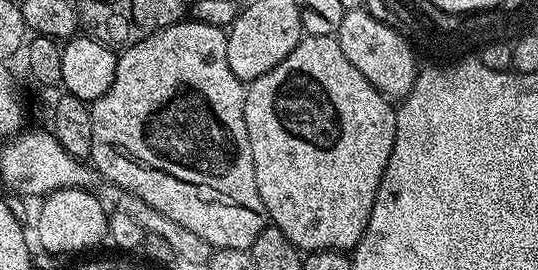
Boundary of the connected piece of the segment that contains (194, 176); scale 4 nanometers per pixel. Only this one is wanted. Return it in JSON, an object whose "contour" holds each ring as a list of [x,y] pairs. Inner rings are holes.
{"contour":[[[184,18],[177,24],[170,24],[167,28],[157,30],[149,34],[136,44],[130,44],[128,48],[122,49],[118,53],[115,61],[115,73],[113,74],[113,84],[105,90],[96,100],[90,101],[91,109],[91,155],[90,163],[93,165],[96,173],[104,181],[110,182],[124,188],[126,192],[131,192],[137,198],[145,202],[155,204],[161,214],[173,218],[185,228],[197,234],[200,238],[205,238],[212,249],[232,248],[233,250],[249,250],[261,234],[261,230],[269,227],[269,217],[265,210],[265,202],[261,202],[261,194],[257,190],[257,178],[253,174],[253,150],[249,150],[249,134],[245,130],[245,98],[247,89],[244,81],[233,74],[227,61],[227,32],[218,24],[206,24],[192,18]],[[155,172],[165,172],[171,181],[167,185],[159,184],[155,188]]]}

